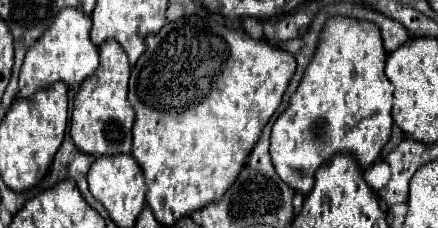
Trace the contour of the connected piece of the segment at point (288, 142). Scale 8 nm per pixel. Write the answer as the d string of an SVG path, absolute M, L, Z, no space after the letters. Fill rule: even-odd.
M335 16L325 24L315 58L307 66L297 92L291 96L289 108L277 118L271 132L271 158L279 178L289 188L293 188L295 192L309 194L313 188L315 170L335 152L345 152L355 156L361 168L367 168L377 160L381 148L387 144L391 136L391 126L393 126L391 118L393 86L383 72L385 60L387 52L383 48L383 40L375 24L361 20L357 22L353 18L341 18L341 16ZM325 132L329 132L329 140L323 140Z

